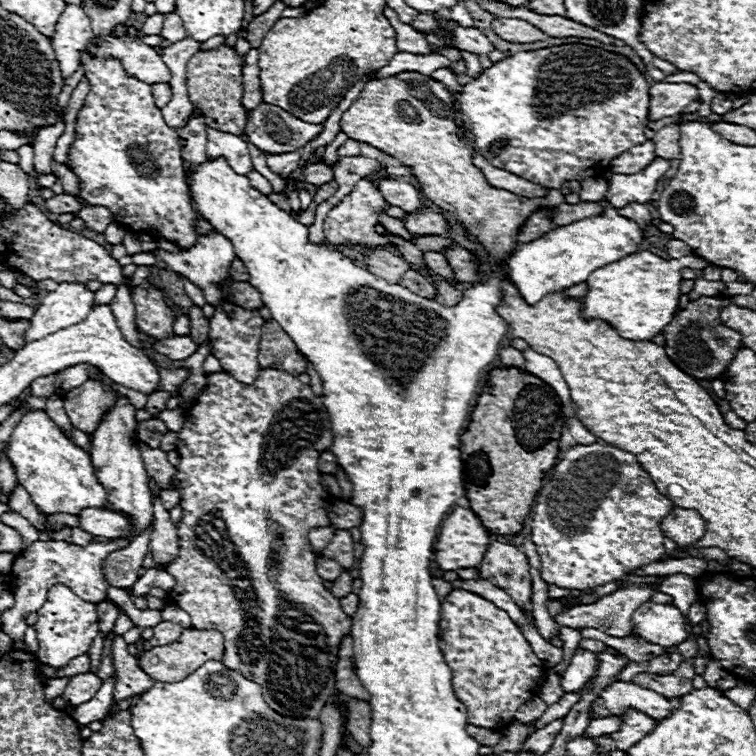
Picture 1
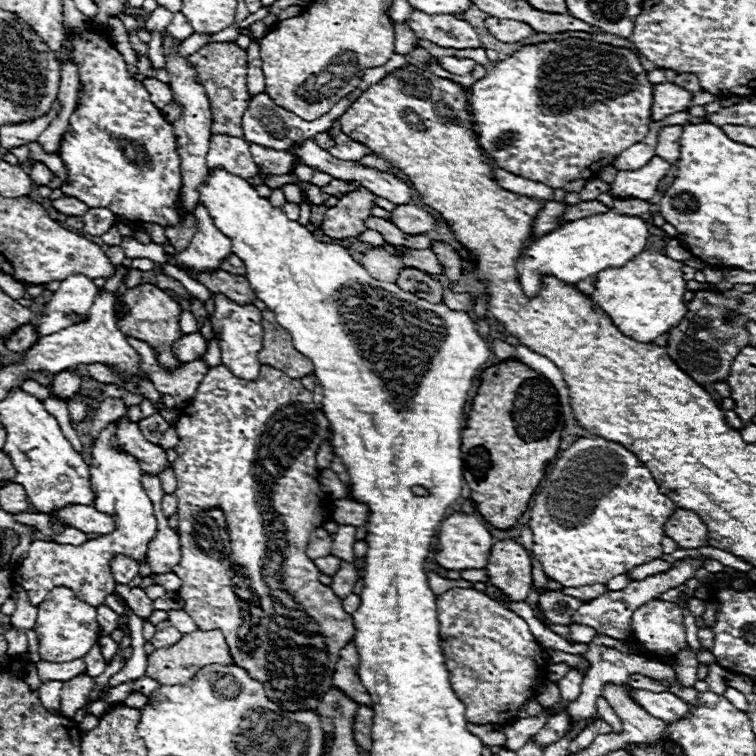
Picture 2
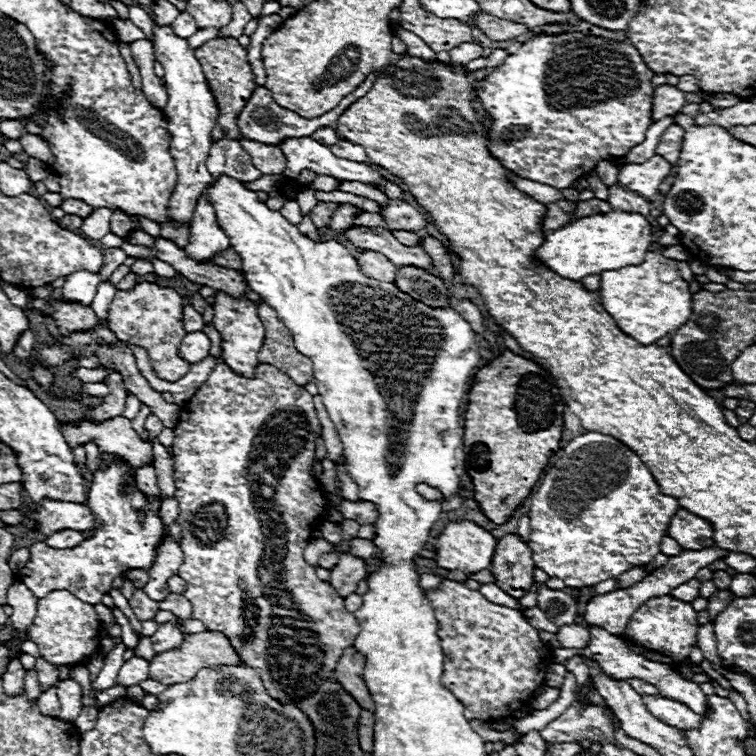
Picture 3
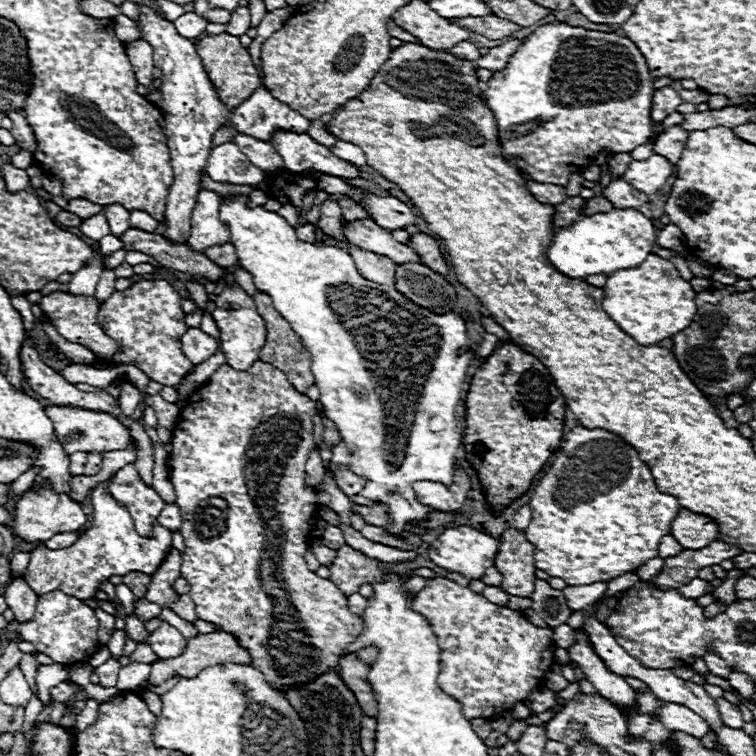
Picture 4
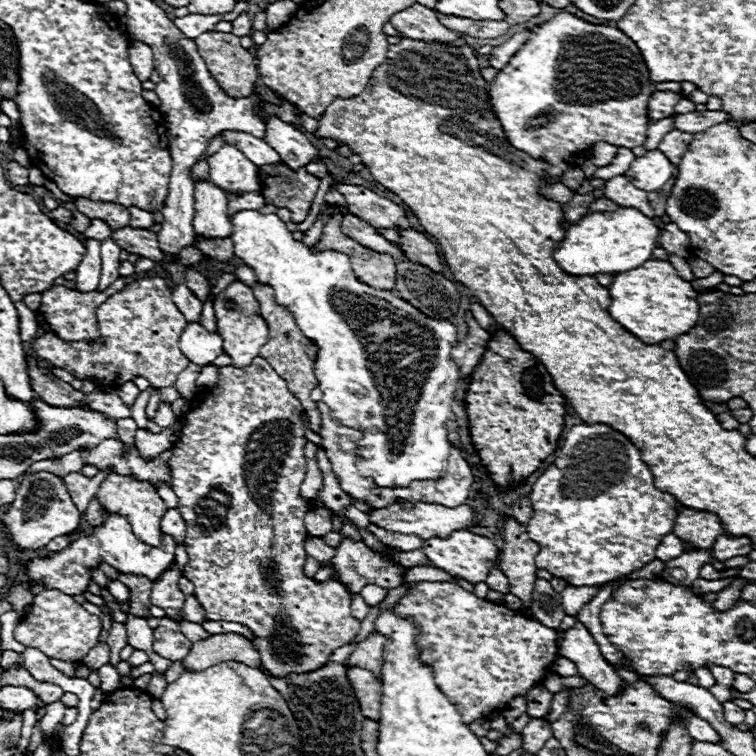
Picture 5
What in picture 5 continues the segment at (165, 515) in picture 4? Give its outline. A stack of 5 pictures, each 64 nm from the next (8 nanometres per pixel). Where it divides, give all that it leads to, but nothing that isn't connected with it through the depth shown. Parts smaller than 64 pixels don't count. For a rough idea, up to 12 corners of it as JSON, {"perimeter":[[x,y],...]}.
{"perimeter":[[176,508],[162,518],[162,532],[184,544],[186,522]]}

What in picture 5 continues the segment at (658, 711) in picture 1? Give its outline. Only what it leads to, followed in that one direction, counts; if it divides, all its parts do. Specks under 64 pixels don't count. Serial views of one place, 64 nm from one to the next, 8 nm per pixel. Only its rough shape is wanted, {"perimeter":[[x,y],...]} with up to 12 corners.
{"perimeter":[[688,718],[688,732],[698,742],[720,744],[720,734],[702,718]]}

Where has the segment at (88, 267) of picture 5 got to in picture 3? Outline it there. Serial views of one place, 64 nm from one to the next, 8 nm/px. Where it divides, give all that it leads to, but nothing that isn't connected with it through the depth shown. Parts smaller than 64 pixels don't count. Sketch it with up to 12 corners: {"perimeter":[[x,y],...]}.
{"perimeter":[[74,272],[62,286],[62,298],[80,304],[94,300],[98,272]]}

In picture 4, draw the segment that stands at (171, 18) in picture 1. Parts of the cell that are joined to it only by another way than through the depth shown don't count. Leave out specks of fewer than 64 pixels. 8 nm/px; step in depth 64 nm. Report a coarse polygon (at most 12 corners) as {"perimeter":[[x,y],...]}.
{"perimeter":[[186,12],[174,26],[192,40],[204,32],[208,20]]}

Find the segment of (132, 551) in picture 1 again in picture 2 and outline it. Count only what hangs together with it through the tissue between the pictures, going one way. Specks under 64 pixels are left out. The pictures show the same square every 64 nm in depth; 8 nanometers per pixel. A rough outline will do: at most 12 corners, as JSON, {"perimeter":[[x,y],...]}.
{"perimeter":[[130,558],[112,560],[114,580],[128,584],[136,578],[140,564]]}

